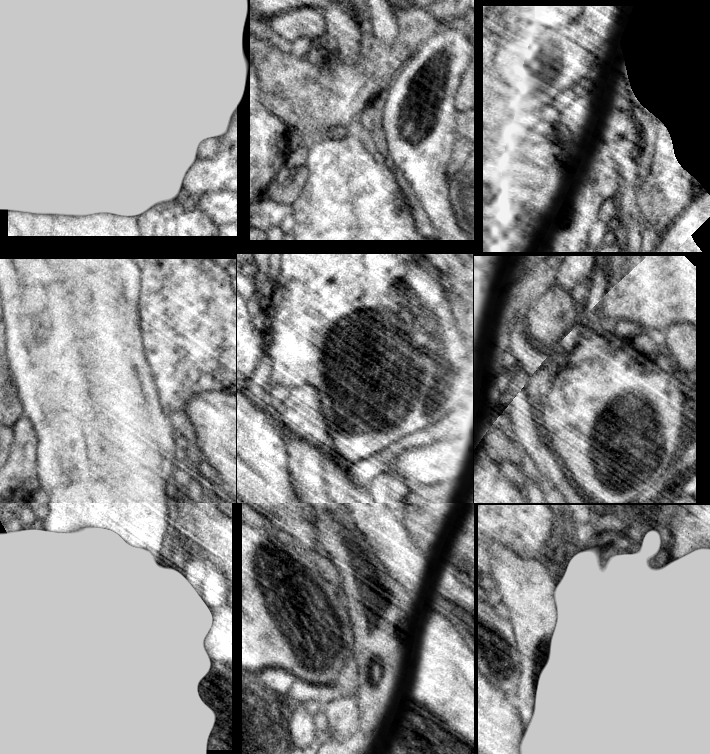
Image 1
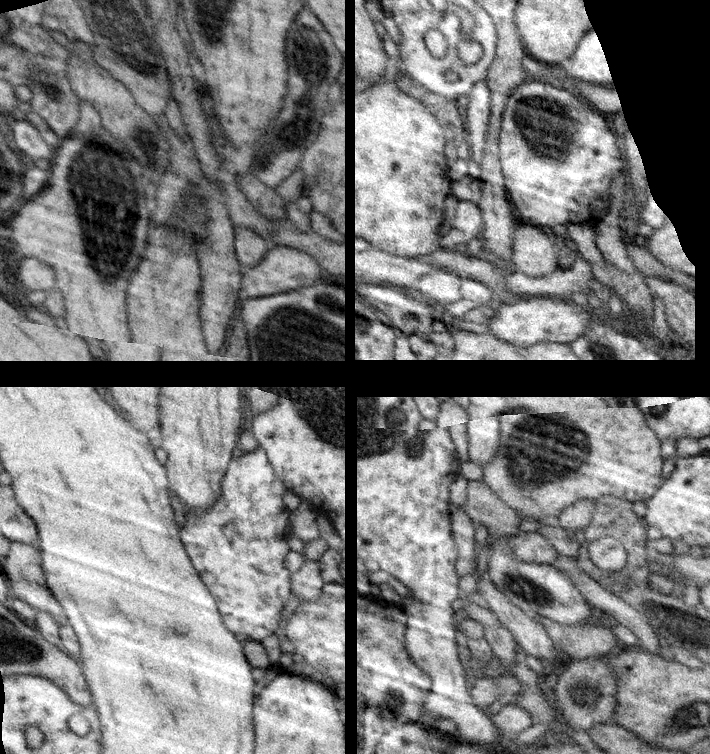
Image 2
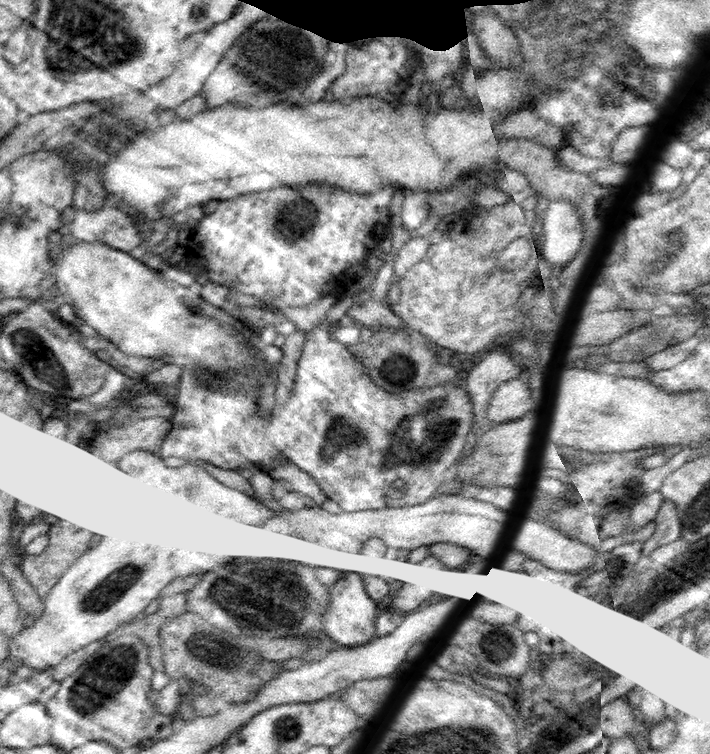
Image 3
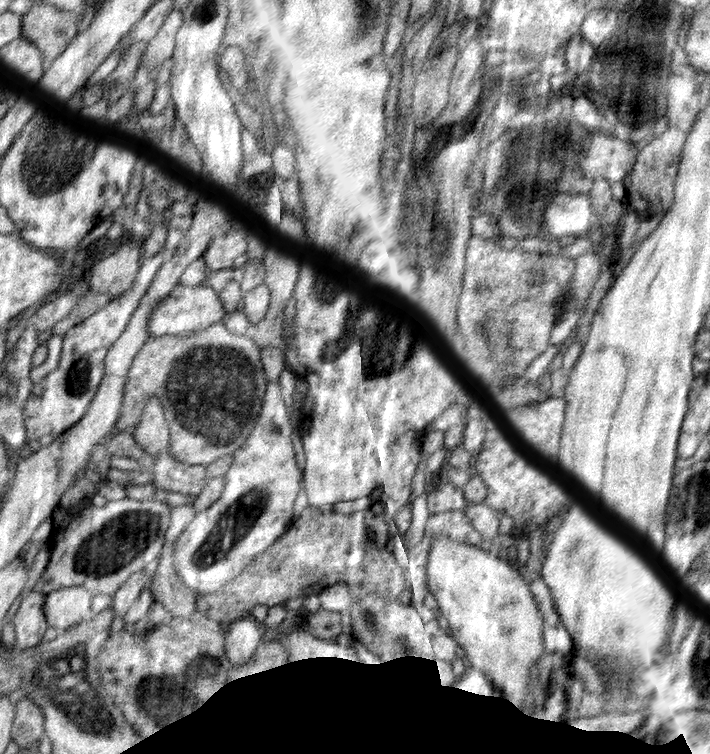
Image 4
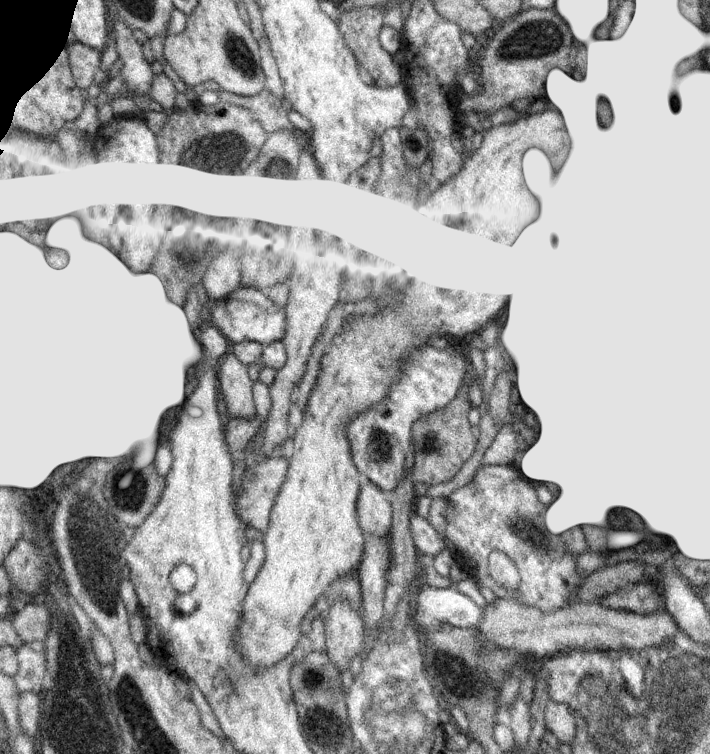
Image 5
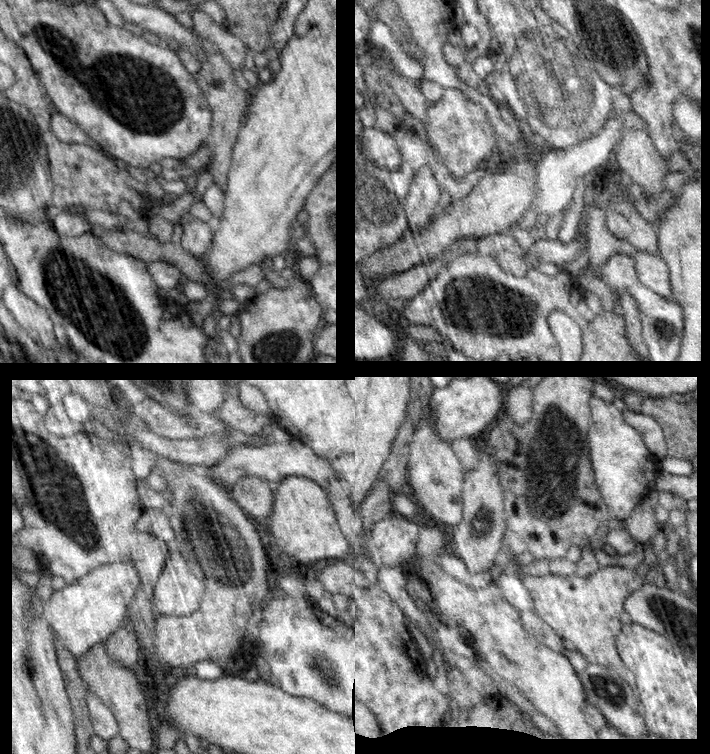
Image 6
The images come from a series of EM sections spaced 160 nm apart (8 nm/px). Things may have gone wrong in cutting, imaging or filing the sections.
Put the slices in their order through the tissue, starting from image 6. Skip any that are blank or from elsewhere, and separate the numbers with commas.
6, 5, 3, 4, 1, 2

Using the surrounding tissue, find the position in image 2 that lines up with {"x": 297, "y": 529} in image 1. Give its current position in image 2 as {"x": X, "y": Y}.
{"x": 151, "y": 277}

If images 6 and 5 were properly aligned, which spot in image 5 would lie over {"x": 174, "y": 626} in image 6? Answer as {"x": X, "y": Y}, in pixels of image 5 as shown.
{"x": 162, "y": 456}

